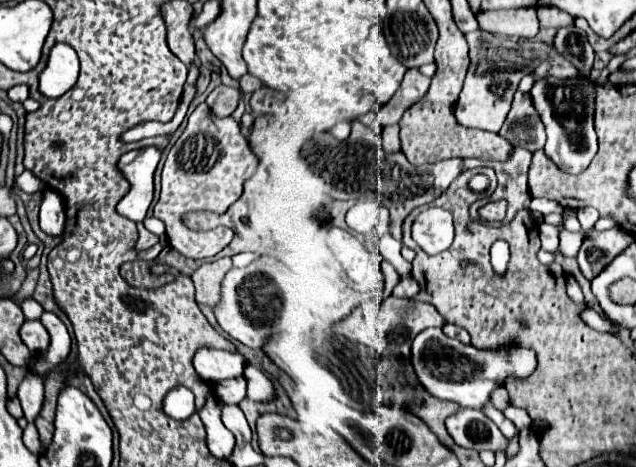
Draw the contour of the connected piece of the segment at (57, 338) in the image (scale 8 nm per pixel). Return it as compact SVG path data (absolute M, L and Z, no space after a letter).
M44 312L40 316L40 322L44 324L44 328L50 334L50 346L40 354L38 360L34 356L30 364L32 364L34 370L38 370L42 374L50 368L60 366L68 358L70 348L72 348L72 340L70 340L70 334L68 334L64 322L54 312Z

